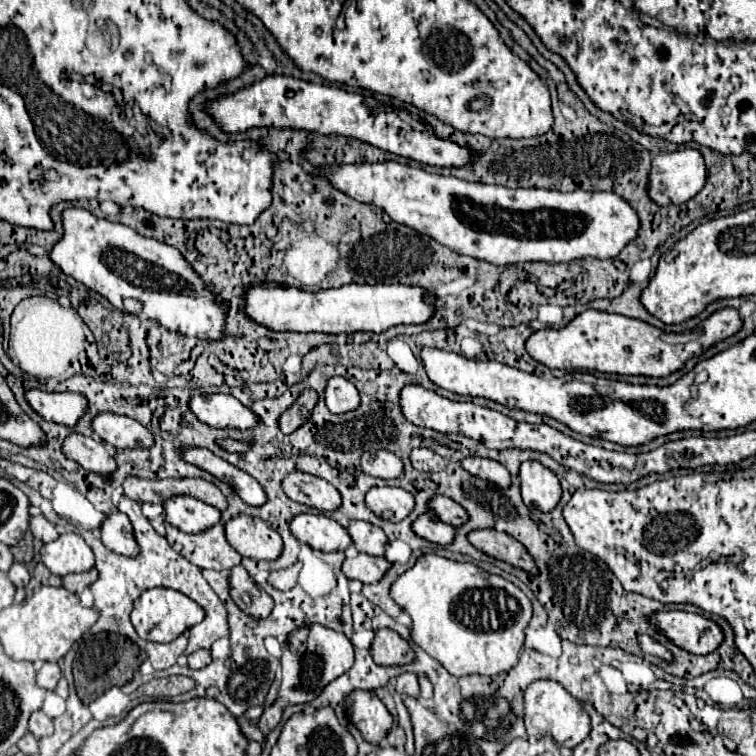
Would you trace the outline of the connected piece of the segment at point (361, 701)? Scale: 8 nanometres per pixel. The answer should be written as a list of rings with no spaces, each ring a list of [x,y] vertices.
[[[353,690],[345,698],[345,706],[349,720],[369,744],[379,744],[393,726],[393,716],[371,690]]]

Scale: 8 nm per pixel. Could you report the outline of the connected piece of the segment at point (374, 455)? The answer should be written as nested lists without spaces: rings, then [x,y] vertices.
[[[377,450],[377,452],[365,452],[361,456],[361,468],[369,476],[397,478],[403,472],[403,462],[393,452]]]

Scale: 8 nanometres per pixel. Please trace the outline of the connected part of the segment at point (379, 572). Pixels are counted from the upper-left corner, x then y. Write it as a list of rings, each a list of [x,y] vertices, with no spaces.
[[[357,554],[355,558],[347,558],[343,562],[343,574],[349,580],[359,580],[363,584],[375,584],[387,572],[389,562],[381,556]]]

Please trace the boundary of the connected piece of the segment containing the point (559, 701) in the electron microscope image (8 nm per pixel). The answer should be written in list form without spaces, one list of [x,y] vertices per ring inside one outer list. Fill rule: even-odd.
[[[535,680],[525,690],[525,726],[531,728],[531,718],[535,716],[543,716],[547,720],[549,734],[559,746],[575,748],[591,732],[591,720],[589,714],[583,710],[583,704],[577,698],[573,698],[559,682],[553,680]]]

